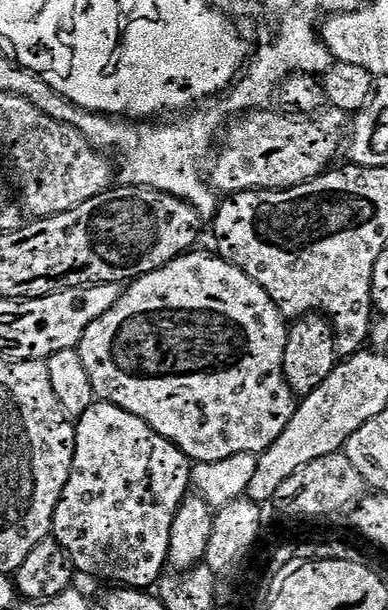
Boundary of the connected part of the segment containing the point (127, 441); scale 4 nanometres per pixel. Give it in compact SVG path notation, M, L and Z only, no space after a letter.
M105 402L88 406L76 422L72 470L54 511L53 539L70 555L70 563L81 575L83 572L86 576L114 580L110 582L123 588L153 589L168 564L172 518L176 518L176 510L191 487L191 467L191 461L178 447L156 434L136 414Z

